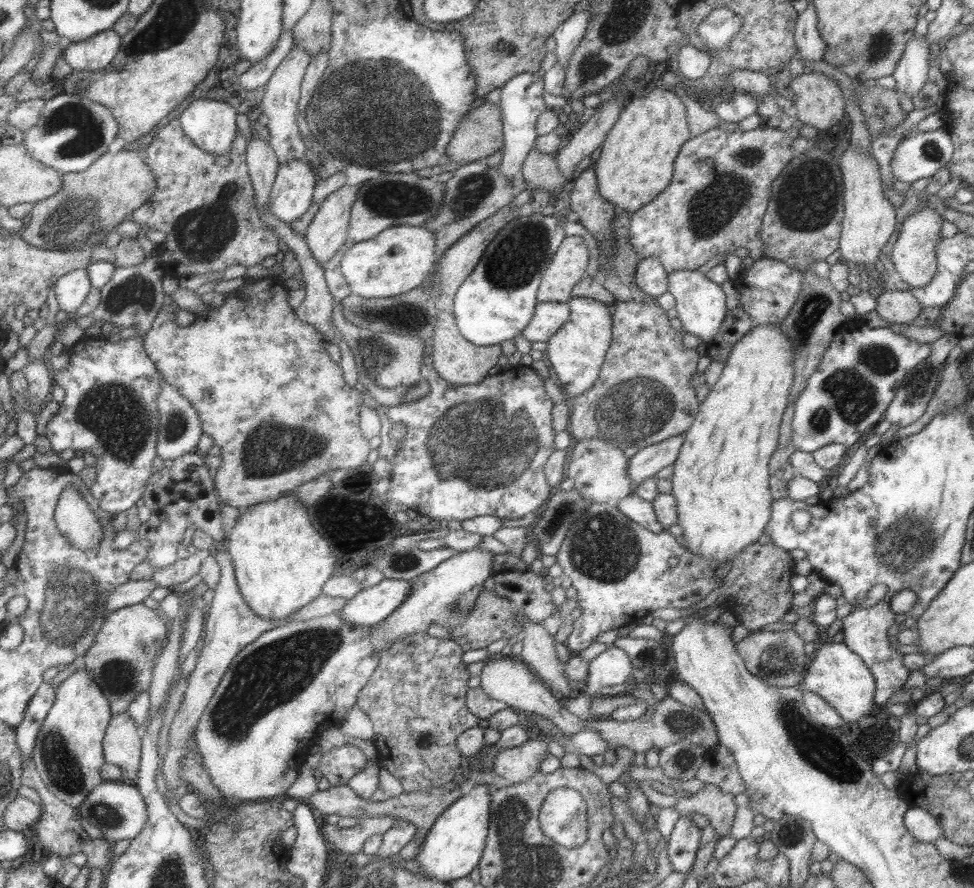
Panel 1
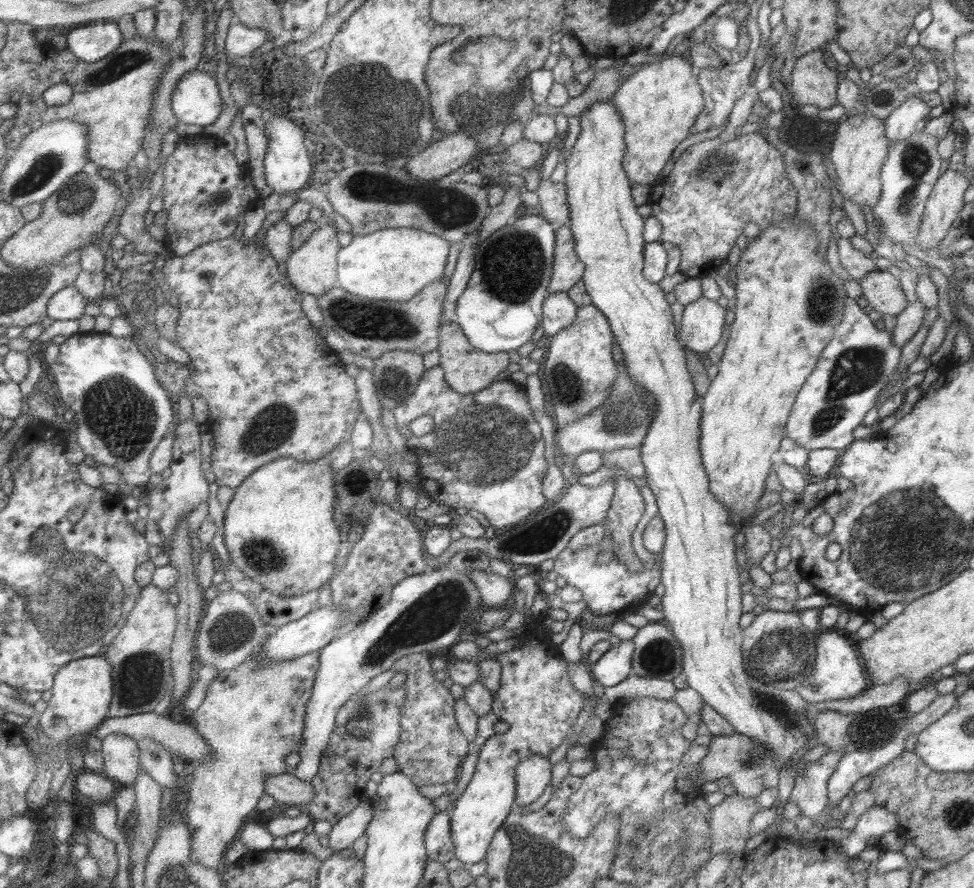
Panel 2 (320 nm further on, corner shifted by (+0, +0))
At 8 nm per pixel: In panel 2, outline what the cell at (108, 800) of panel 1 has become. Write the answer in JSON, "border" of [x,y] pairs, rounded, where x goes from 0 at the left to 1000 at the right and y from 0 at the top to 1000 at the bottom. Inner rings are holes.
{"border":[[[84,866],[78,875],[75,890],[82,892],[92,903],[110,904],[122,887],[122,884],[103,869],[94,870]]]}

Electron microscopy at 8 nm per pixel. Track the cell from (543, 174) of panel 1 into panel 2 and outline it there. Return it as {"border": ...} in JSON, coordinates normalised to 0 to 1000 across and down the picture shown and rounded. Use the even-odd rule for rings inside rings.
{"border":[[[555,204],[548,215],[555,234],[553,241],[569,255],[582,253],[584,245],[581,209],[576,205]]]}

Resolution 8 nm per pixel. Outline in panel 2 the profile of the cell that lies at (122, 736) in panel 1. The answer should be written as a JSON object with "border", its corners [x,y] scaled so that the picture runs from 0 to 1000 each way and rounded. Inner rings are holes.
{"border":[[[114,825],[103,833],[103,846],[106,852],[104,873],[122,885],[137,885],[142,876],[142,837],[128,827]]]}

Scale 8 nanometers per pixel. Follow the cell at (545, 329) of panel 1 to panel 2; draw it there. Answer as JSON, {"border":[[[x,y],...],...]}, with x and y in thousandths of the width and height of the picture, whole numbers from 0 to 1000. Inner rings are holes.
{"border":[[[580,329],[563,330],[556,342],[554,367],[559,378],[568,380],[584,367],[590,358],[592,345]]]}

